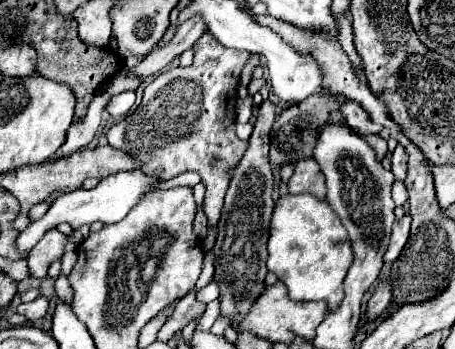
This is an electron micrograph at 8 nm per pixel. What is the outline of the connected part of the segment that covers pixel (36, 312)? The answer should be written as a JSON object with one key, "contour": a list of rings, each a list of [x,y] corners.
{"contour":[[[39,296],[37,300],[33,300],[33,302],[29,302],[29,304],[19,304],[19,306],[17,306],[17,314],[23,314],[27,320],[33,322],[33,320],[39,320],[39,318],[45,316],[47,306],[49,306],[47,298]]]}

